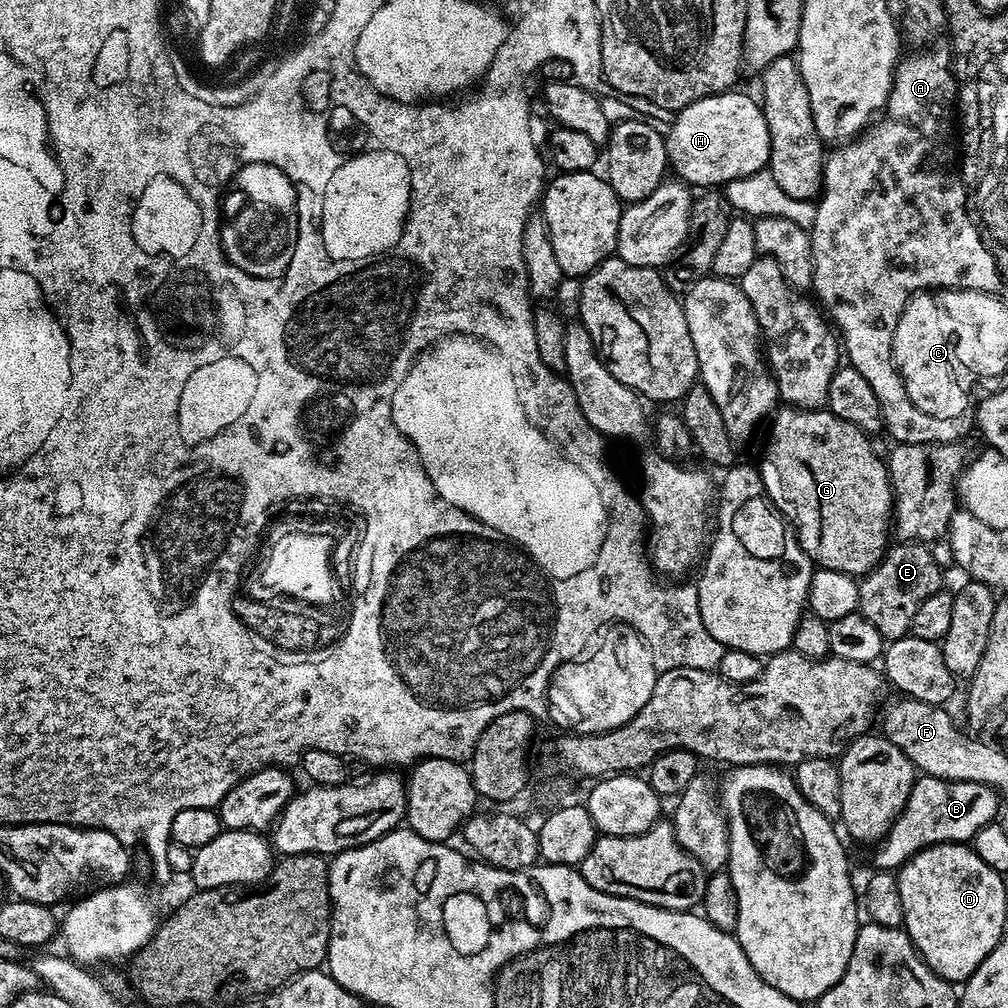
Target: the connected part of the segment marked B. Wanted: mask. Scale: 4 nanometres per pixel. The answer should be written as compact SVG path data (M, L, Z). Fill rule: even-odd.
M921 775L910 790L906 806L890 826L887 836L875 845L872 860L880 870L899 870L914 854L932 844L955 844L971 841L982 826L993 823L998 816L998 793L978 782L954 782Z

